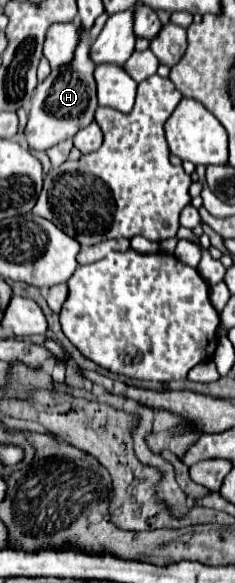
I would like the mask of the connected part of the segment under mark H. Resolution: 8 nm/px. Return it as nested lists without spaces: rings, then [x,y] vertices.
[[[81,31],[81,43],[75,51],[75,59],[61,67],[51,71],[51,75],[37,85],[33,97],[31,97],[31,111],[27,125],[23,129],[23,137],[29,149],[45,151],[47,147],[53,147],[65,139],[71,139],[79,129],[87,127],[93,121],[95,109],[97,109],[97,93],[95,93],[95,79],[93,79],[95,63],[89,57],[89,43],[85,33]]]

